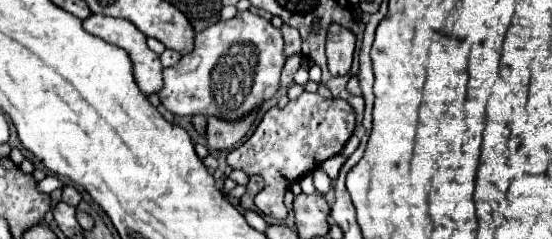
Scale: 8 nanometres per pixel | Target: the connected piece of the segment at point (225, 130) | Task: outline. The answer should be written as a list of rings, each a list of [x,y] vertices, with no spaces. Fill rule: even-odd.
[[[257,109],[249,117],[243,117],[241,121],[221,121],[217,117],[209,117],[207,131],[205,131],[207,147],[215,149],[215,151],[233,149],[233,145],[237,145],[243,139],[243,135],[247,133],[249,125],[255,119],[255,113],[257,113]]]

